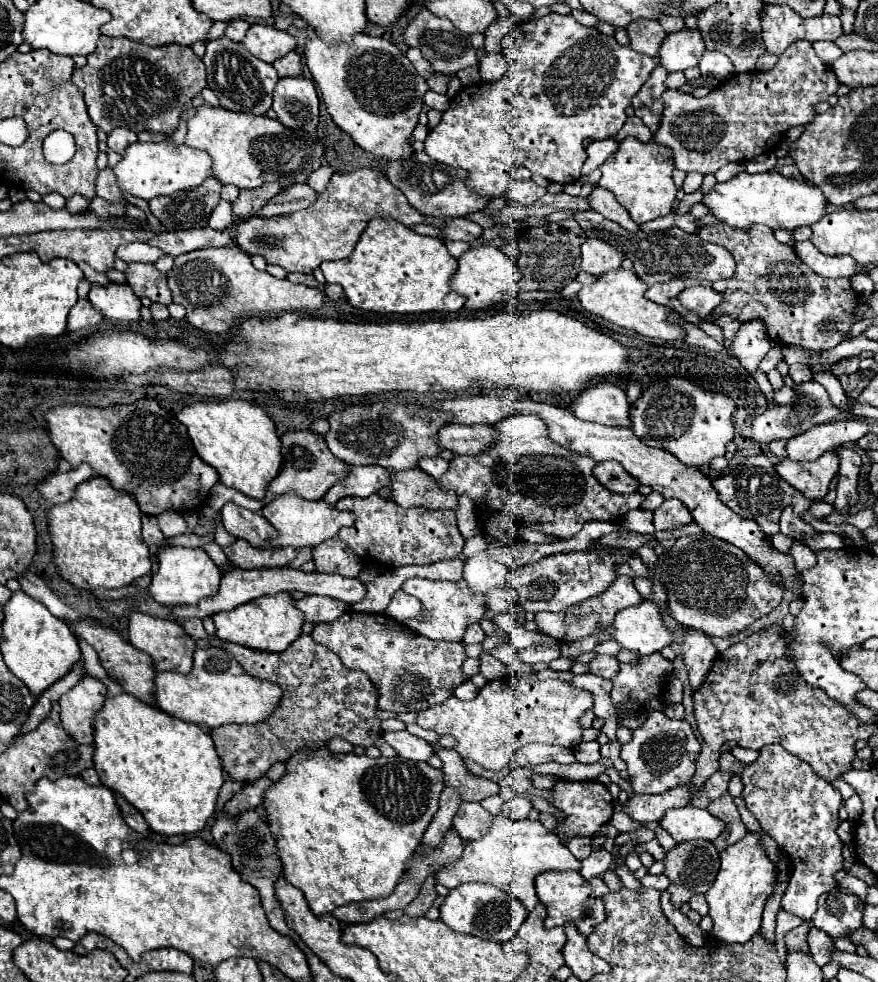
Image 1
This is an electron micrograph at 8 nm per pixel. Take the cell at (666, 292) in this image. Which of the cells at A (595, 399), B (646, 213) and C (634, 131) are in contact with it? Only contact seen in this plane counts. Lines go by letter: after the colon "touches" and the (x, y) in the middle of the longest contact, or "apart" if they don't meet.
A: apart
B: apart
C: apart

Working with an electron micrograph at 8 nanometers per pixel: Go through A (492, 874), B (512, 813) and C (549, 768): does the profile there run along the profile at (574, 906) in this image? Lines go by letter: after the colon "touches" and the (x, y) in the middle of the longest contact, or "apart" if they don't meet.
A: touches (547, 871)
B: apart
C: apart

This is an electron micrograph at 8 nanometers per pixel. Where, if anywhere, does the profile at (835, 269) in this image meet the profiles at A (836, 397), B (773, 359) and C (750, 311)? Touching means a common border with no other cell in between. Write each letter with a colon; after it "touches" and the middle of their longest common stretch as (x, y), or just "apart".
A: apart
B: apart
C: touches (815, 271)

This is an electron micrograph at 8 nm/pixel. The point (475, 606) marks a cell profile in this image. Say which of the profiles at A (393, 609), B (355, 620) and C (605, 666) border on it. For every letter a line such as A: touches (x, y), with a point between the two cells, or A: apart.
A: touches (417, 601)
B: touches (429, 637)
C: apart

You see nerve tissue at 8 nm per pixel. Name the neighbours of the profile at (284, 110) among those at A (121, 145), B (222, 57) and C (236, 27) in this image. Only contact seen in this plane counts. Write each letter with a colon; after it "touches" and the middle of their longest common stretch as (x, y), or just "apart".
A: apart
B: touches (272, 91)
C: apart

